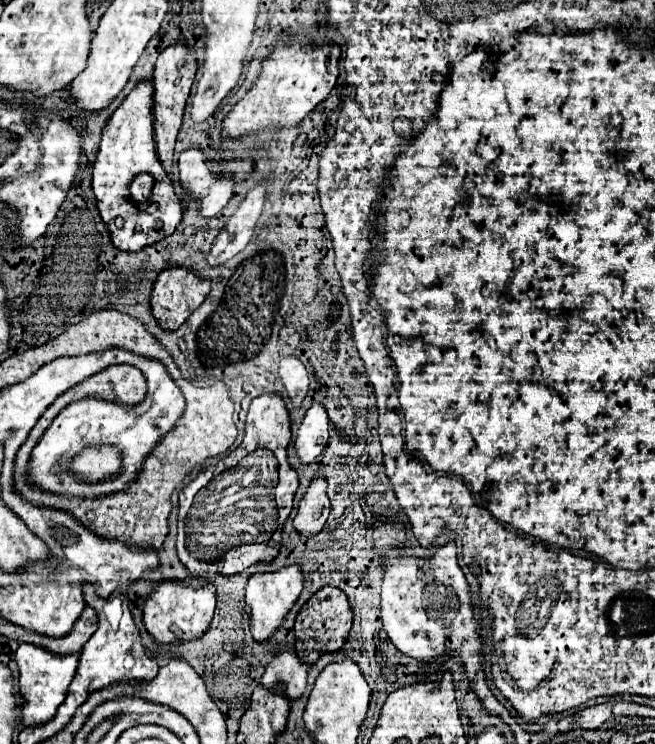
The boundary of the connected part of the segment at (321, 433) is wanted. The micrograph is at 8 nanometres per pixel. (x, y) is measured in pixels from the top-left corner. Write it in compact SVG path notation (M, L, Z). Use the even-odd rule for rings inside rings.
M315 402L307 410L295 438L295 454L301 460L301 464L311 464L323 452L327 438L329 438L329 418L325 408Z

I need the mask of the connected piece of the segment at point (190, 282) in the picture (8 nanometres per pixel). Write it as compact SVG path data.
M167 268L153 284L151 310L157 324L173 332L209 294L209 280L185 268Z

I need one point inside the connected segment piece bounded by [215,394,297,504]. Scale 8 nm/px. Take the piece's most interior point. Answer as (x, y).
(267, 426)

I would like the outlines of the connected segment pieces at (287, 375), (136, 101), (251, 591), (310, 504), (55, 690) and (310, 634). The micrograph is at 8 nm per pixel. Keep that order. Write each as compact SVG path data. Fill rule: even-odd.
M295 356L283 358L279 362L279 378L281 378L281 382L283 382L285 390L287 390L287 396L293 402L293 406L299 408L301 402L305 400L305 396L307 396L307 390L309 390L307 368Z
M149 80L139 82L137 88L125 98L125 102L115 110L115 114L111 116L109 124L103 130L101 148L95 160L95 168L93 168L91 188L97 200L97 210L101 214L101 220L105 220L109 228L113 246L123 252L143 250L145 246L151 246L159 242L161 238L173 234L183 216L181 200L175 196L171 178L161 168L161 162L157 160L157 152L153 148L153 114L151 114L153 90L151 86L153 84L149 84ZM141 172L149 172L157 180L157 194L151 194L149 204L137 204L131 200L131 194L129 194L131 180ZM117 218L123 220L121 228L119 224L109 224L109 222L115 222Z
M287 566L273 574L255 574L247 582L247 598L245 598L245 612L249 616L249 626L255 642L269 640L283 624L285 616L297 602L303 590L303 574L299 566Z
M315 478L307 490L307 494L303 496L301 504L299 504L299 512L293 520L295 530L301 536L315 536L323 530L331 504L327 498L327 482L323 478Z
M19 644L15 654L17 666L19 666L19 690L21 690L21 726L41 726L53 720L57 708L63 704L67 696L67 688L75 676L79 654L71 656L53 656L51 652L33 646L33 644Z
M325 586L321 588L299 612L297 622L295 622L295 654L299 656L301 662L305 664L315 664L317 658L321 654L327 652L337 652L343 648L349 630L351 630L351 622L353 622L353 612L349 608L349 602L345 598L345 594L339 588L333 586ZM315 652L315 654L311 654Z

